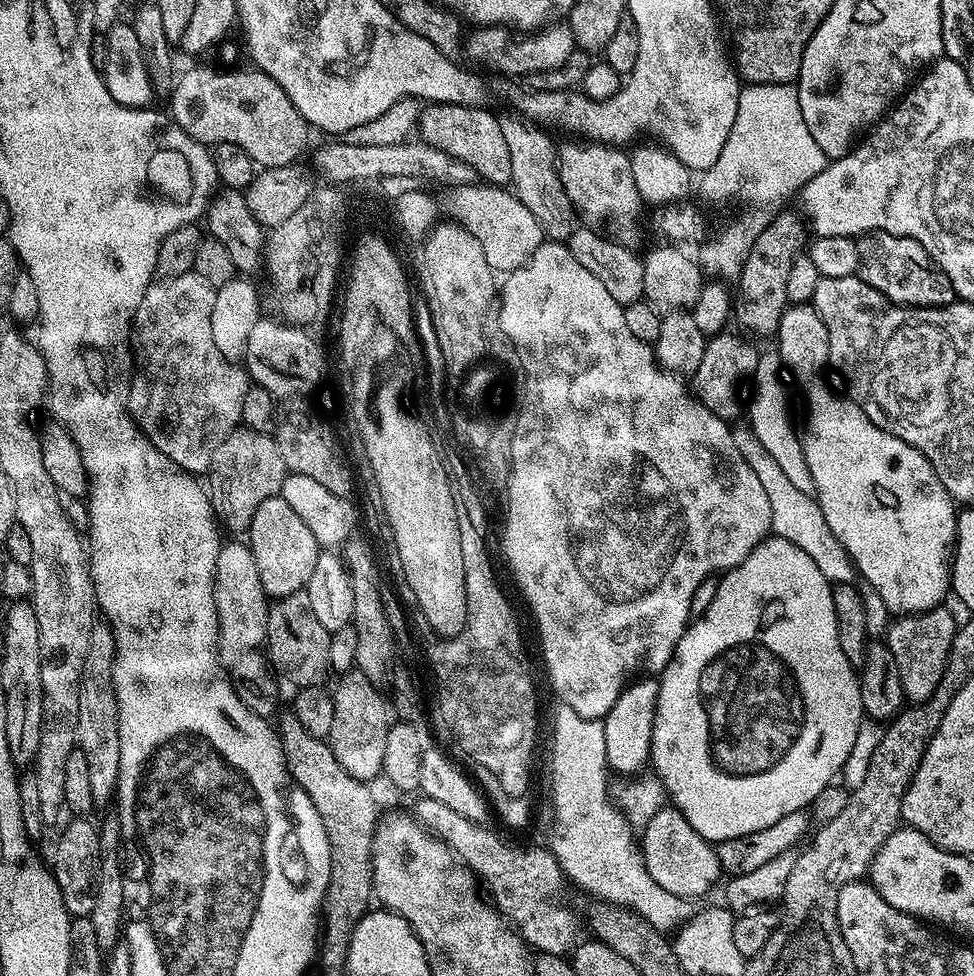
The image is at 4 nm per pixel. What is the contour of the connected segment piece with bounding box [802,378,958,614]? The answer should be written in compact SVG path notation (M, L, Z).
M816 378L809 383L812 385L808 388L808 421L802 426L802 441L806 465L816 487L815 498L822 514L826 514L826 526L842 542L862 580L864 576L863 583L882 594L889 613L911 614L941 607L944 595L950 592L957 505L919 450L870 422L853 400L841 393L839 396L822 381Z

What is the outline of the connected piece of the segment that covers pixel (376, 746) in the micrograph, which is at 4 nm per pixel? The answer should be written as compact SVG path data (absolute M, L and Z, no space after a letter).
M358 670L345 672L339 677L340 689L332 692L334 698L334 722L330 726L330 734L326 738L326 743L334 758L338 758L338 766L346 770L354 778L365 782L372 782L372 779L379 777L383 768L383 755L387 735L394 723L393 709L390 707L390 700L387 695L379 692L377 685L366 674Z

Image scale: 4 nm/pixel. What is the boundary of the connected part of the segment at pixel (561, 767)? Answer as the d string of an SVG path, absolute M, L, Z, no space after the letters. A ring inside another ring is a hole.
M561 703L552 720L550 740L553 764L553 802L556 807L555 832L550 849L565 877L584 892L635 914L657 931L668 934L679 929L693 915L689 901L662 890L644 865L633 825L608 797L610 769L606 758L606 734L599 720L582 718L570 705Z

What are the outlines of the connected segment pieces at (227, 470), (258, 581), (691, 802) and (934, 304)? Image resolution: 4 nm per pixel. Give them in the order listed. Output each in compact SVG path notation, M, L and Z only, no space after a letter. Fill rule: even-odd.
M243 426L237 428L229 434L226 442L222 442L222 446L218 446L206 473L206 488L217 521L232 532L247 533L254 510L258 510L266 498L280 495L280 487L288 473L275 435L267 436Z
M221 543L218 550L218 562L214 562L214 606L218 610L218 630L220 631L219 647L232 652L233 657L241 656L244 652L255 652L265 643L268 634L268 606L270 597L264 592L262 578L258 578L258 562L254 562L254 554L247 543Z
M769 535L741 564L728 569L719 580L720 585L712 601L705 606L704 613L700 617L697 615L690 626L684 629L675 657L659 673L660 690L650 761L655 775L659 776L664 789L668 791L669 801L683 814L686 822L698 830L701 838L709 842L754 834L754 830L766 830L766 826L774 826L778 818L803 812L809 807L807 804L815 805L820 795L841 775L864 716L857 669L853 668L838 646L838 622L832 597L834 585L828 581L826 574L822 574L822 570L818 570L818 565L810 559L806 550L794 546L794 542L786 542L781 536Z
M885 232L859 237L861 280L905 308L945 308L957 303L958 297L950 278L933 264L926 250L914 238L895 236Z

